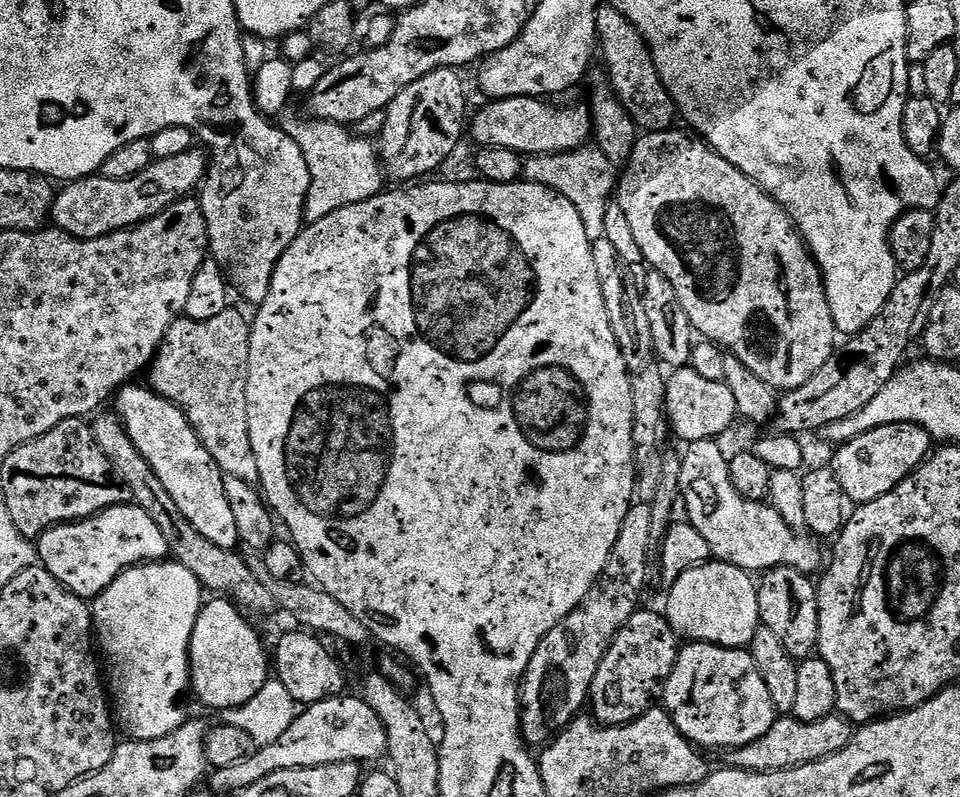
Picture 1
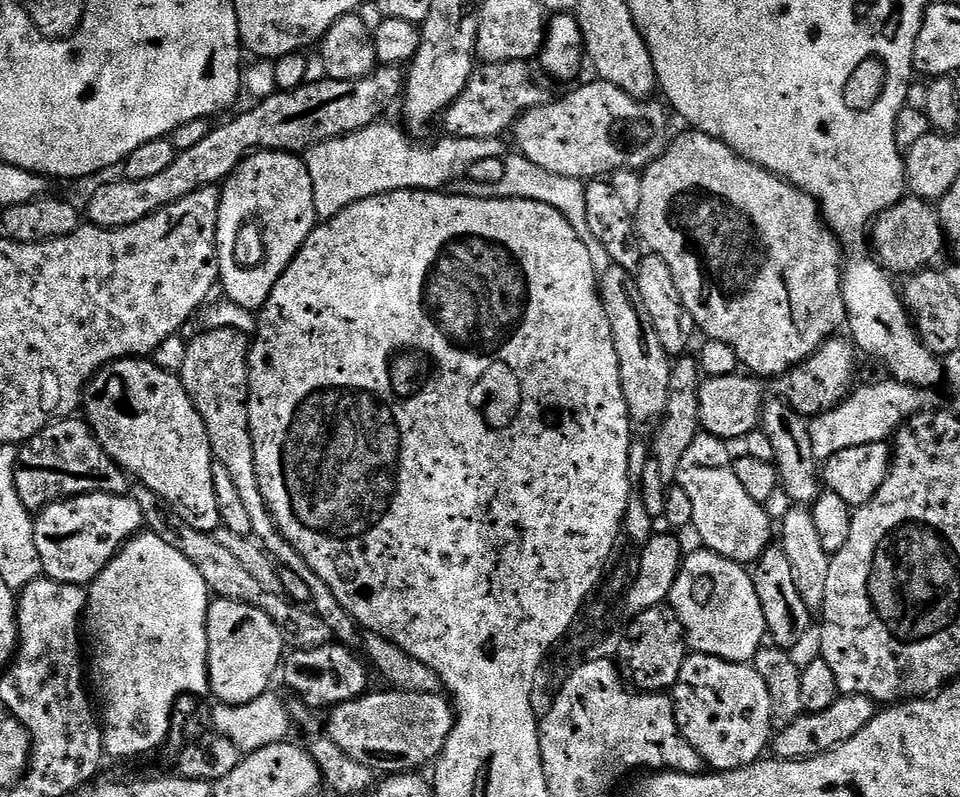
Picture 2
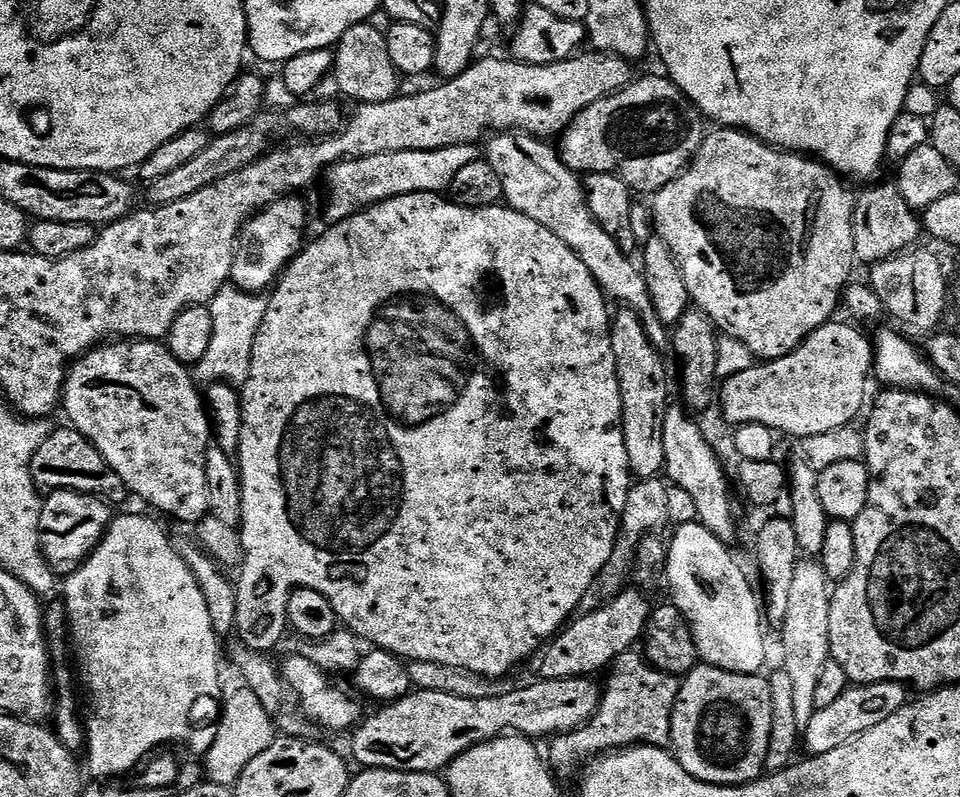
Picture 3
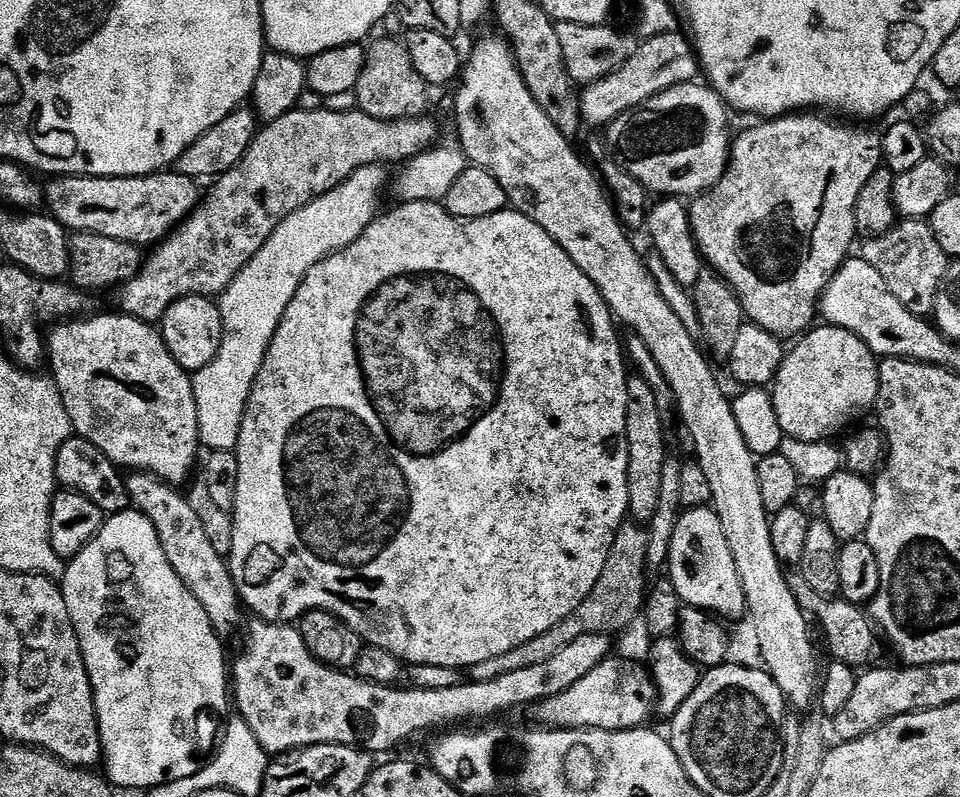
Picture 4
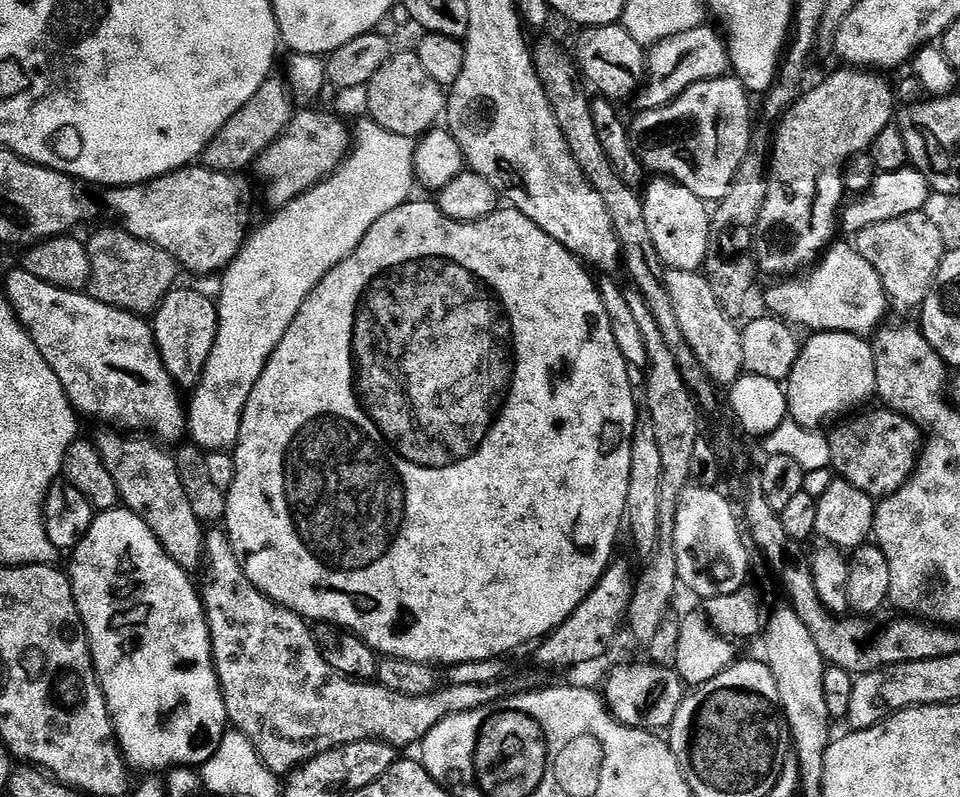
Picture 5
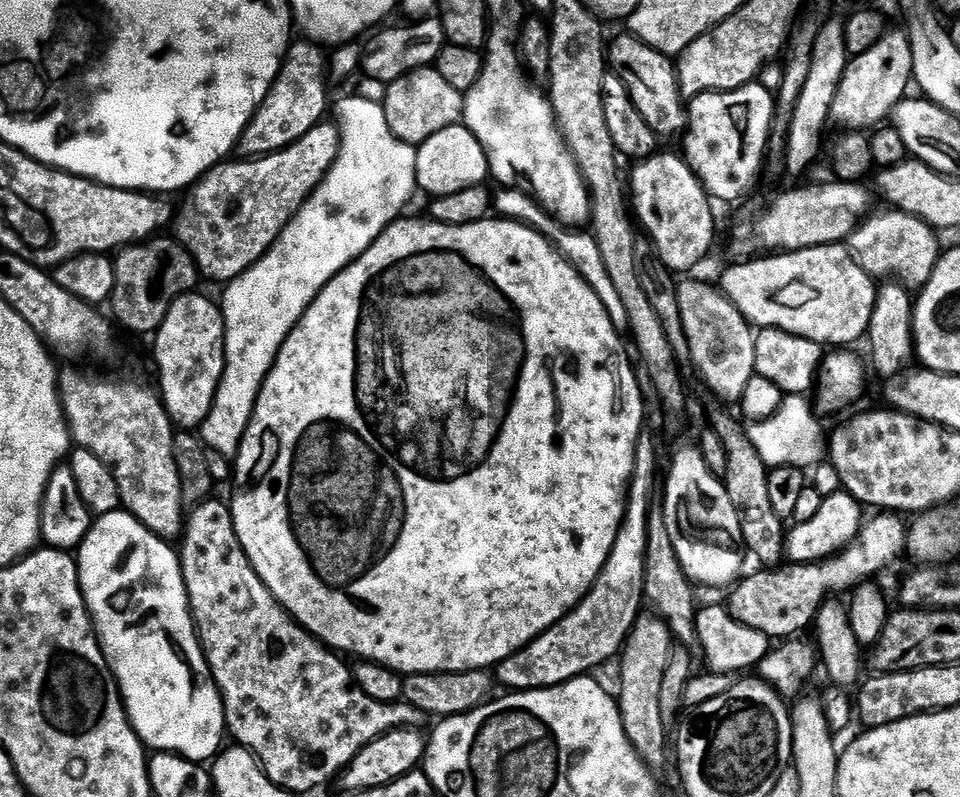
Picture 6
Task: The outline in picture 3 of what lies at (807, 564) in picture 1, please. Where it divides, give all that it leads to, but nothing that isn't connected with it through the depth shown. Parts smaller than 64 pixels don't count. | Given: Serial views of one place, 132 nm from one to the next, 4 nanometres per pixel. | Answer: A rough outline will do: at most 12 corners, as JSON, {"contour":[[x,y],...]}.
{"contour":[[683,405],[663,416],[664,474],[724,544],[738,532],[715,450]]}

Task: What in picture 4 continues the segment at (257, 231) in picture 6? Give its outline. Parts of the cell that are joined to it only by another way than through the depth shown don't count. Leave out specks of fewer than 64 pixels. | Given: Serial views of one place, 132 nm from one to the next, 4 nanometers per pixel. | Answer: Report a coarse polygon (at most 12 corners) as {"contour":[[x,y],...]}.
{"contour":[[61,176],[46,208],[73,233],[155,246],[197,181]]}

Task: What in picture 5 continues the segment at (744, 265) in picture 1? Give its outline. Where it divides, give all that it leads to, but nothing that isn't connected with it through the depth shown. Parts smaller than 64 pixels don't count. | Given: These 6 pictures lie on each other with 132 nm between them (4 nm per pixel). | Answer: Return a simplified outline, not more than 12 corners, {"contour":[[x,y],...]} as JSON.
{"contour":[[887,75],[826,77],[775,131],[763,271],[833,243],[843,164],[893,123]]}

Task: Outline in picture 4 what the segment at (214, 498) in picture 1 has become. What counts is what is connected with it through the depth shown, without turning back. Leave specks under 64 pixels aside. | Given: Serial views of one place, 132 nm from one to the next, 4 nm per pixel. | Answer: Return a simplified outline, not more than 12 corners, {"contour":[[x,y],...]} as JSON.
{"contour":[[149,321],[46,332],[72,431],[180,483],[201,451],[192,376]]}

